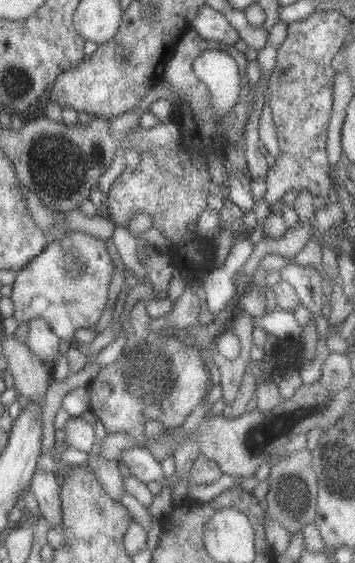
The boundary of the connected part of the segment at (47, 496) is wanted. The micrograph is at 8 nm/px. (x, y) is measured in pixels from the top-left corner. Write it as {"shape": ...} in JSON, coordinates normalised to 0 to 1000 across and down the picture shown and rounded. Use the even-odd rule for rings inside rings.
{"shape":[[[99,831],[79,869],[104,890],[110,908],[135,940],[172,931],[166,867],[169,858],[155,849],[155,842],[107,838]]]}

